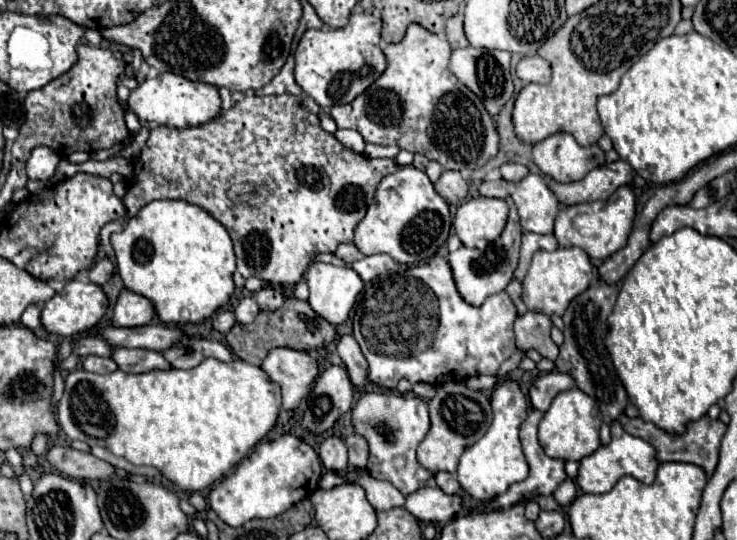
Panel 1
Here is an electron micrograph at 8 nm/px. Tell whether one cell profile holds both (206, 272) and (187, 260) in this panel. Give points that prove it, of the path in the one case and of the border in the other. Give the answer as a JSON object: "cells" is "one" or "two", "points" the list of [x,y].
{"cells":"one","points":[[198,265]]}

